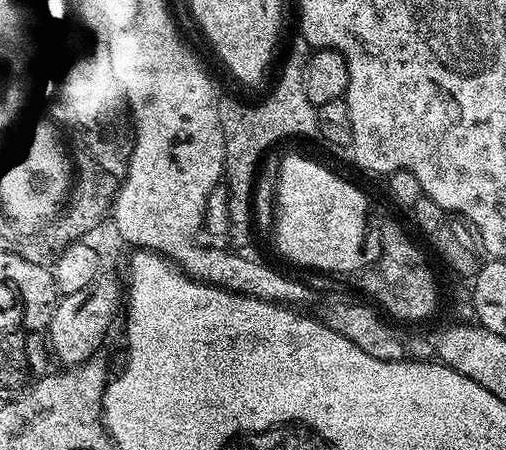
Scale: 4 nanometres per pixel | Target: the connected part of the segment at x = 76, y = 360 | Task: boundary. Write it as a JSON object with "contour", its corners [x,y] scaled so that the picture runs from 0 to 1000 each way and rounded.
{"contour":[[[188,633],[178,640],[154,667],[156,676],[148,682],[150,667],[140,660],[126,662],[111,680],[101,718],[95,727],[95,764],[103,791],[119,798],[126,818],[138,820],[156,813],[160,807],[186,800],[196,780],[196,769],[211,753],[211,742],[219,736],[219,724],[227,718],[227,707],[237,707],[239,684],[245,680],[247,664],[227,638],[196,638]]]}

